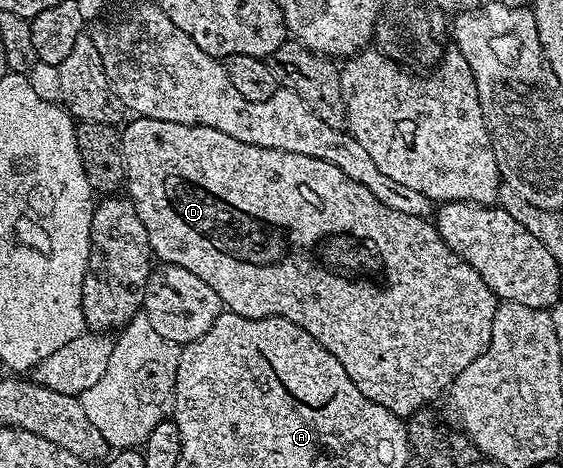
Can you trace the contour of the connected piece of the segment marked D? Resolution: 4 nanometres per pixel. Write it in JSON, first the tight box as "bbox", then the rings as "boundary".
{"bbox":[120,116,499,419],"boundary":[[[134,116],[132,120],[133,122],[129,126],[126,124],[120,130],[121,150],[125,160],[124,188],[143,223],[143,228],[147,230],[147,239],[149,246],[153,249],[154,258],[165,265],[183,267],[183,271],[191,271],[195,275],[199,275],[199,279],[203,279],[203,283],[207,283],[207,287],[211,287],[211,291],[215,291],[215,295],[219,295],[222,306],[228,312],[243,315],[247,319],[282,317],[299,327],[303,327],[303,331],[307,331],[307,335],[311,335],[311,339],[315,339],[323,347],[327,347],[327,351],[331,351],[331,355],[335,355],[335,359],[339,359],[339,363],[343,363],[343,371],[347,371],[347,375],[351,375],[355,387],[359,387],[359,391],[363,391],[363,395],[367,395],[367,399],[379,403],[379,407],[387,407],[387,411],[391,411],[396,417],[402,419],[408,419],[413,413],[426,408],[431,403],[428,401],[435,400],[440,393],[442,396],[457,376],[463,371],[467,371],[467,367],[471,367],[471,363],[475,363],[475,359],[479,359],[479,355],[483,355],[483,351],[487,351],[487,347],[491,343],[492,324],[495,323],[499,298],[493,294],[491,287],[487,287],[487,283],[483,283],[479,271],[475,271],[475,267],[471,267],[471,263],[467,263],[462,257],[455,255],[455,251],[451,251],[451,247],[447,247],[447,243],[439,235],[436,224],[432,220],[415,215],[403,215],[403,211],[391,211],[391,207],[379,203],[379,199],[375,199],[375,195],[371,195],[371,191],[367,191],[367,187],[363,187],[363,183],[355,183],[355,179],[351,179],[351,175],[343,175],[343,171],[339,171],[339,167],[335,167],[335,163],[327,163],[327,159],[311,159],[311,155],[295,155],[295,151],[279,151],[267,147],[255,147],[251,143],[239,143],[239,139],[231,139],[231,135],[223,135],[223,131],[215,131],[215,127],[167,123],[163,119],[151,119],[150,117]]]}

